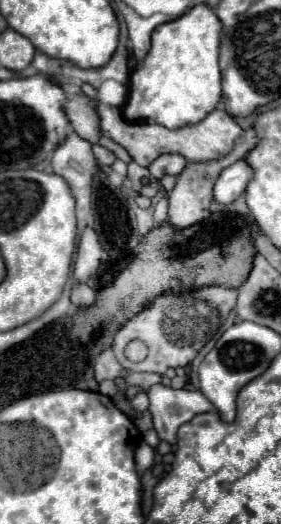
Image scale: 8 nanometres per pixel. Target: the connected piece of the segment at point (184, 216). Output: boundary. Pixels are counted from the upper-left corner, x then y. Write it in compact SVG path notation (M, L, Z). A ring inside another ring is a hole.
M249 128L247 134L237 142L233 152L227 154L225 158L213 160L213 162L189 162L185 166L185 170L177 176L175 188L169 192L169 224L173 224L175 228L187 228L191 224L205 220L209 216L209 204L213 200L213 184L219 178L221 170L227 168L229 164L237 162L239 158L243 158L255 146L255 142L257 142L257 132L253 128Z

